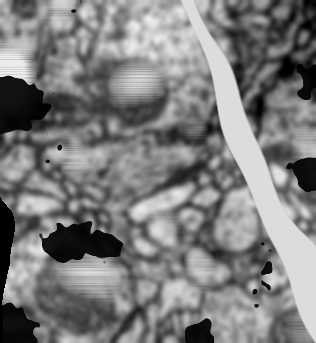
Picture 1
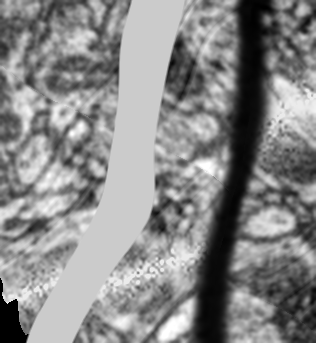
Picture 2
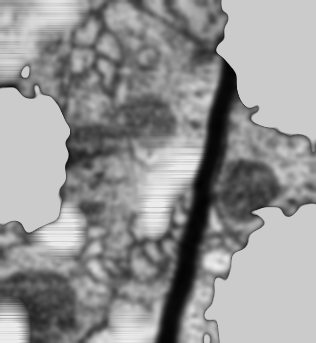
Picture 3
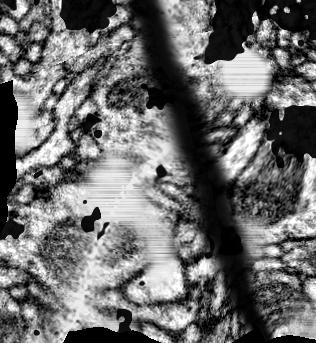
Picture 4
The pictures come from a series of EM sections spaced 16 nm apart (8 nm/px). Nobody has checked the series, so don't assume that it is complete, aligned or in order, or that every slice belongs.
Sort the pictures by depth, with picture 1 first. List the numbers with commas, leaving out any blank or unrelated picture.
1, 2, 3, 4

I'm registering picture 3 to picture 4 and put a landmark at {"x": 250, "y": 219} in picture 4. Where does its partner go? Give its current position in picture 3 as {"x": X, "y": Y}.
{"x": 236, "y": 216}

